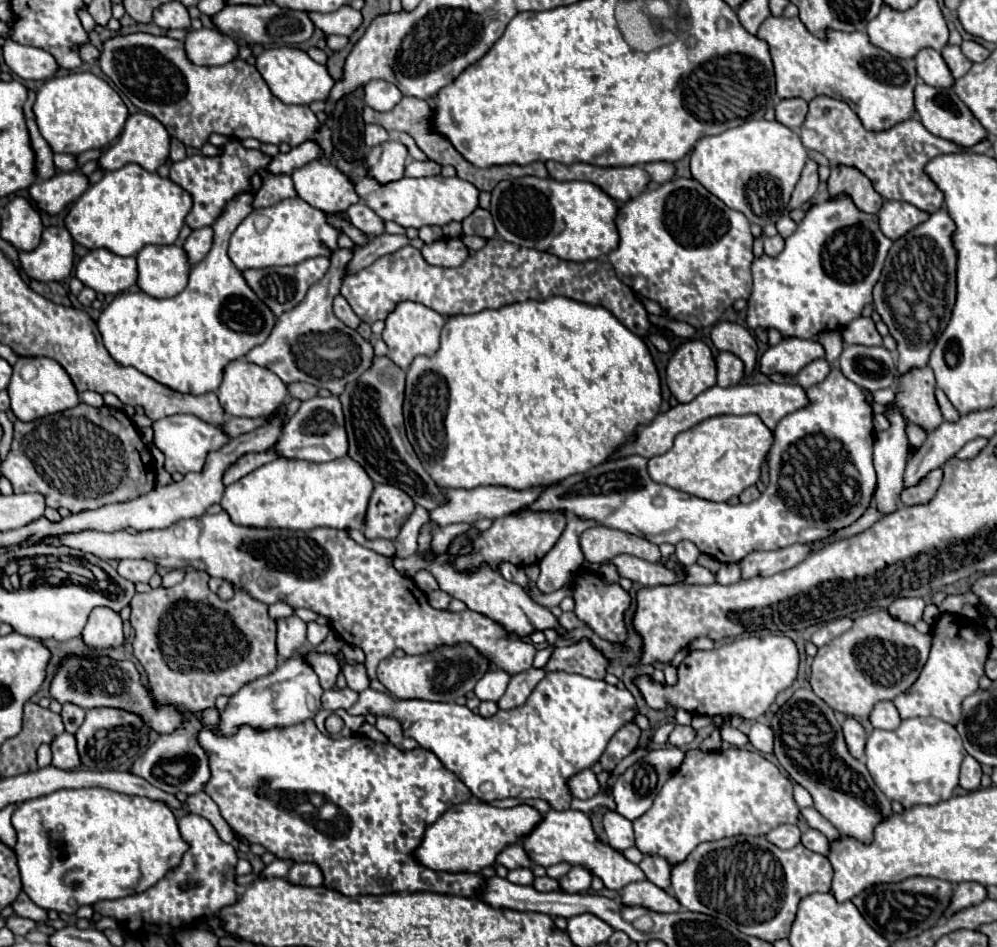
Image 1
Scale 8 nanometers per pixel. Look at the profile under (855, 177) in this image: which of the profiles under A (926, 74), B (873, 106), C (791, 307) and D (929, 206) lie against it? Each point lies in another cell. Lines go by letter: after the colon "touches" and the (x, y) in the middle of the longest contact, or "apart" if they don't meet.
A: apart
B: apart
C: touches (853, 204)
D: touches (864, 176)

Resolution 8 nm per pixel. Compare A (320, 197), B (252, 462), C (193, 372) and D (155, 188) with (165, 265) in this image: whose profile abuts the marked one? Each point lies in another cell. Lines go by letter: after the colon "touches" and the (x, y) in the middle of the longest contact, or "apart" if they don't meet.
A: apart
B: apart
C: touches (168, 297)
D: touches (154, 244)

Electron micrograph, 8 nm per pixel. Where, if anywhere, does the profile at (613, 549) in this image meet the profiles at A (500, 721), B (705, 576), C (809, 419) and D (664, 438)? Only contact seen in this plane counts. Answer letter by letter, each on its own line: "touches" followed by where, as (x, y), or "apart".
A: apart
B: apart
C: touches (629, 533)
D: apart

